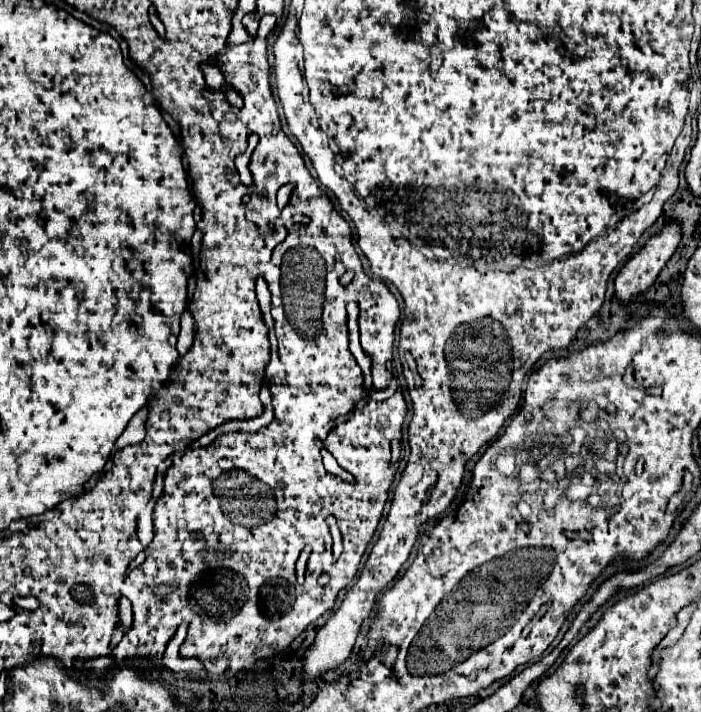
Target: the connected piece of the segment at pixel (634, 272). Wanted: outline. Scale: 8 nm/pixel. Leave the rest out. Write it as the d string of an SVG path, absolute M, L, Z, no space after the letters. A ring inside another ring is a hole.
M670 220L662 226L660 234L652 236L618 272L616 276L616 296L628 304L634 296L646 292L660 270L666 266L670 256L676 252L680 242L680 224L676 220Z

